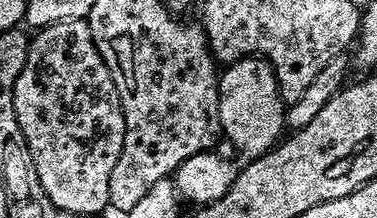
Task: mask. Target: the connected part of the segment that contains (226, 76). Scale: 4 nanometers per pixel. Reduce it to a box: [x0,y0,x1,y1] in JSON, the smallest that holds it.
[218,57,286,165]

